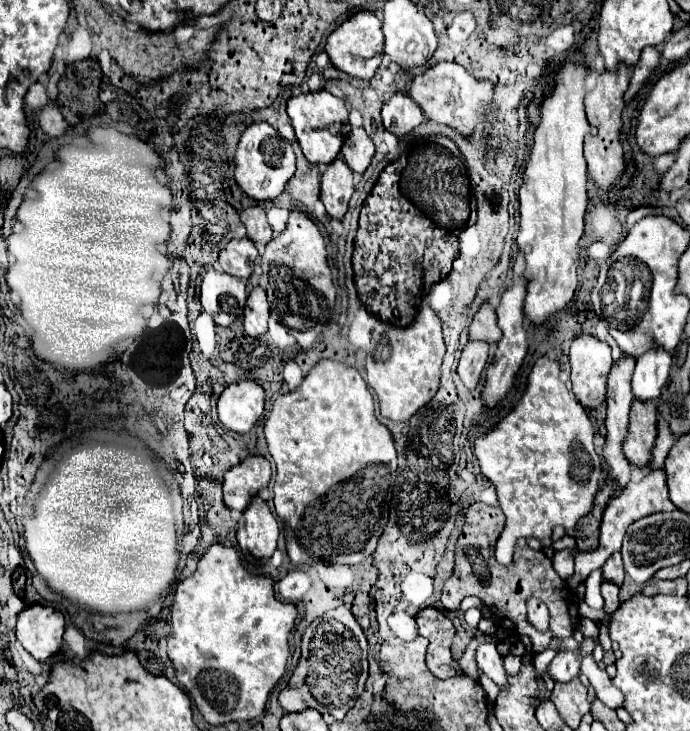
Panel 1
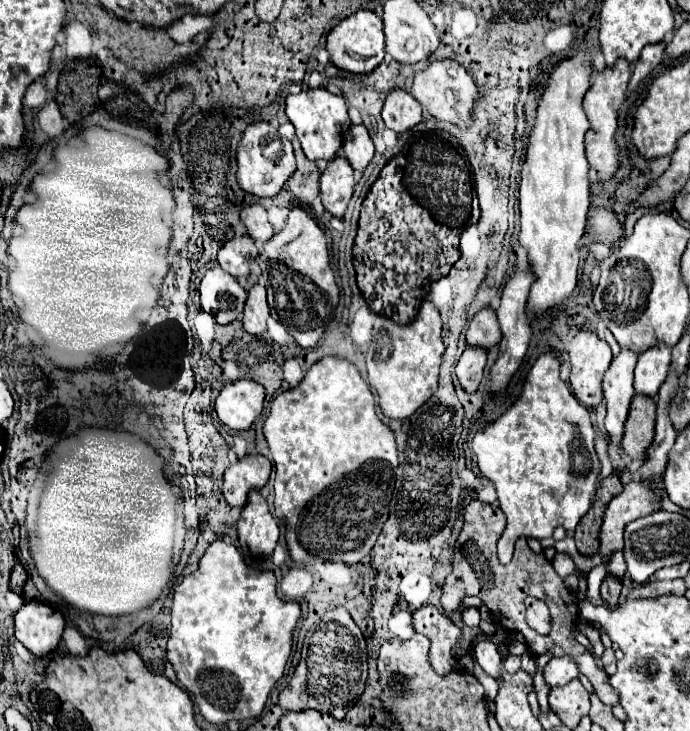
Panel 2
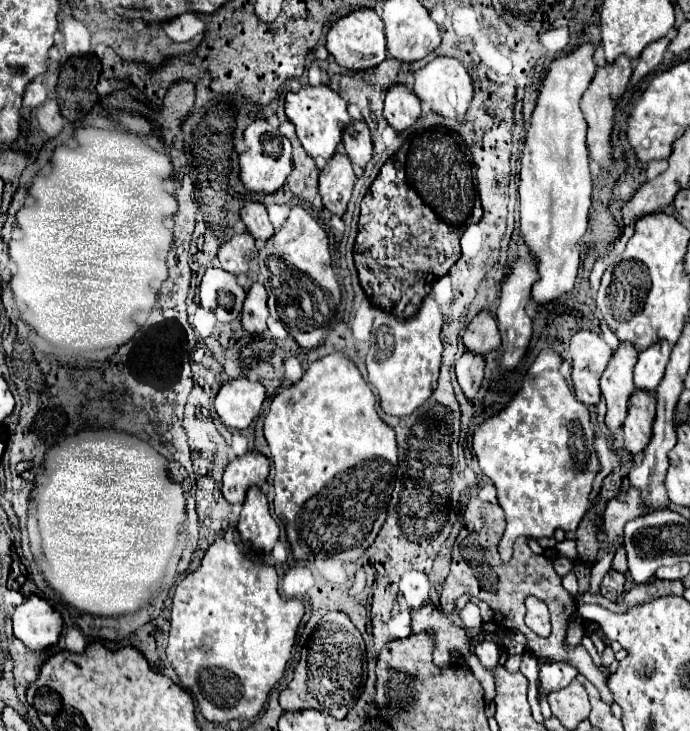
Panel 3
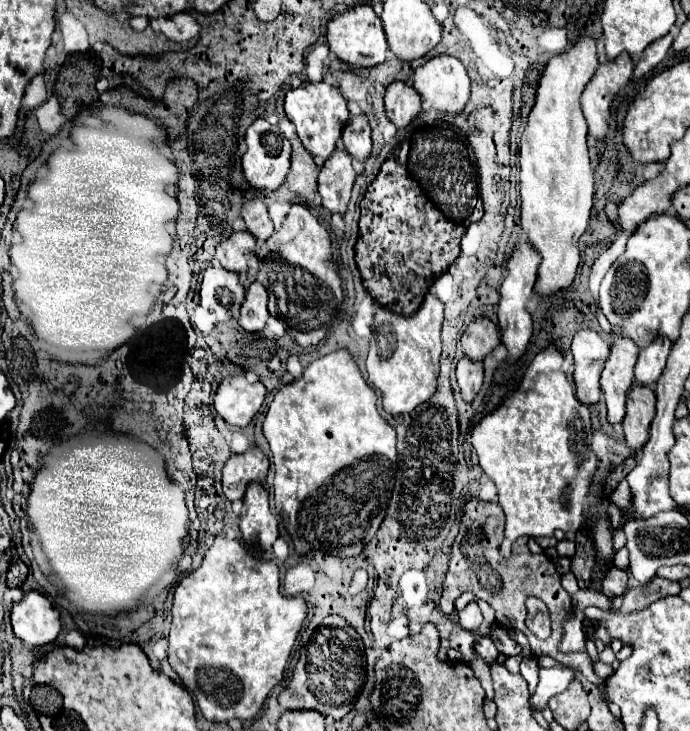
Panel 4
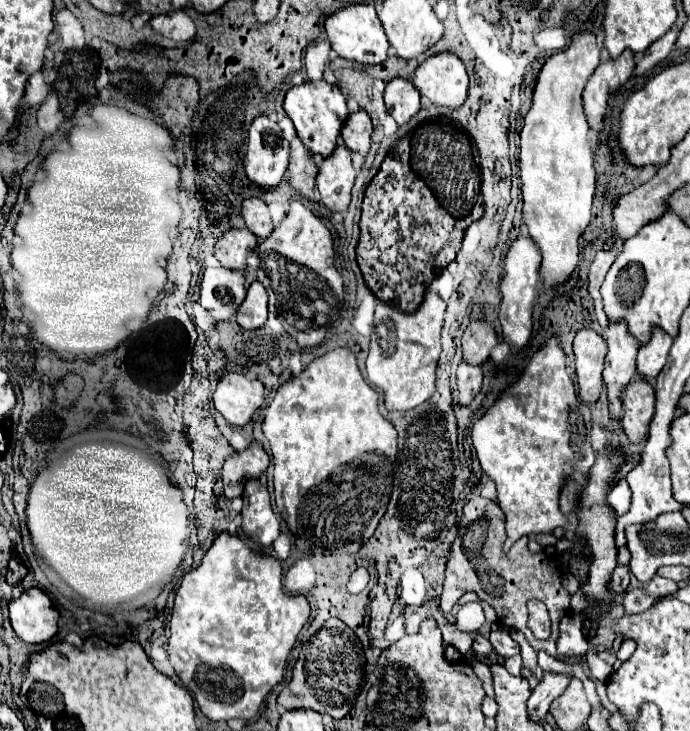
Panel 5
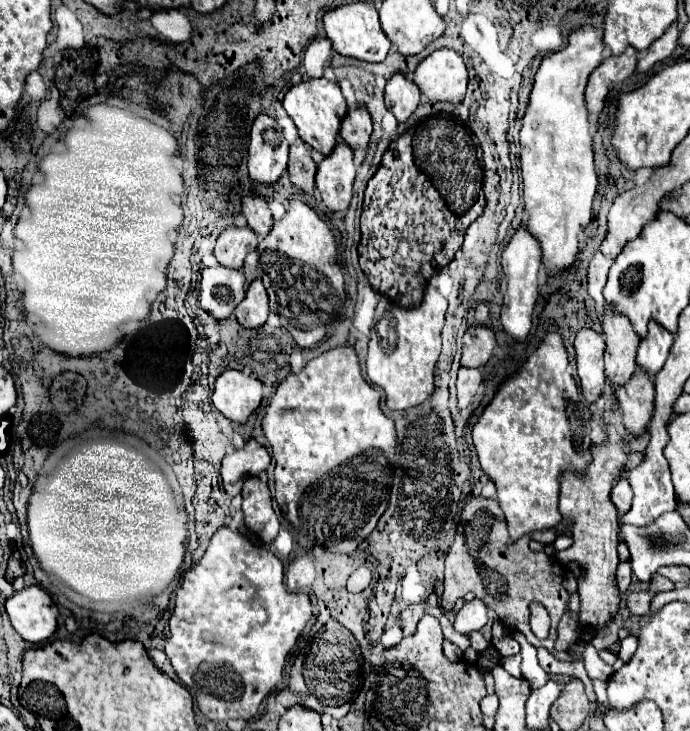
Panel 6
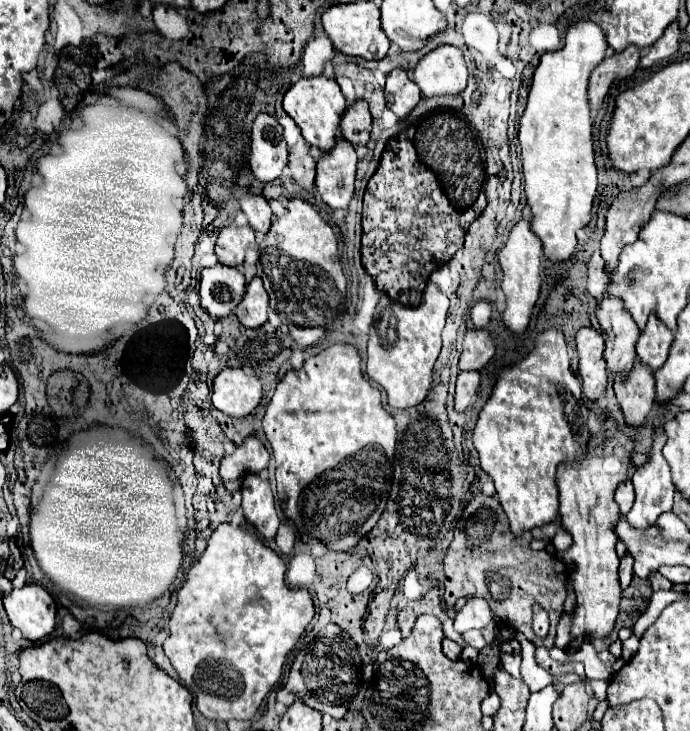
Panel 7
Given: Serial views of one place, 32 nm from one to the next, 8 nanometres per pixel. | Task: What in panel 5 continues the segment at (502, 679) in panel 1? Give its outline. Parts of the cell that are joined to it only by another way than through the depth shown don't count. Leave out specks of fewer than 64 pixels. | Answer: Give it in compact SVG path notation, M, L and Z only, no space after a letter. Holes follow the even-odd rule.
M474 634L474 644L472 644L472 650L476 652L476 654L480 654L480 656L488 656L488 654L492 654L494 652L494 648L492 648L492 644L482 636L482 634Z

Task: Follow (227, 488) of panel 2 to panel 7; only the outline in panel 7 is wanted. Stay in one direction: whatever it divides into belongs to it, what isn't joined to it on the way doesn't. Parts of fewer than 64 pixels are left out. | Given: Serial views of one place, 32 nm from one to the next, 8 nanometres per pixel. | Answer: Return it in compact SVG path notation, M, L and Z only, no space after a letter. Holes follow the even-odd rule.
M248 436L240 446L234 448L234 452L222 458L220 476L224 486L230 492L238 490L244 474L264 470L268 466L268 460L270 460L270 454L266 446L256 436Z

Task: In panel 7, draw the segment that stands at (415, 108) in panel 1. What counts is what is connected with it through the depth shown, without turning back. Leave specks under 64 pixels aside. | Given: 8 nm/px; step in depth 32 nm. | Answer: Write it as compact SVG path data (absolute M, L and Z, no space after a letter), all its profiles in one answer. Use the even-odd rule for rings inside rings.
M394 68L388 74L384 90L386 90L386 104L398 118L406 118L410 114L410 110L422 98L420 88L414 84L414 80L408 76L408 72L402 68Z

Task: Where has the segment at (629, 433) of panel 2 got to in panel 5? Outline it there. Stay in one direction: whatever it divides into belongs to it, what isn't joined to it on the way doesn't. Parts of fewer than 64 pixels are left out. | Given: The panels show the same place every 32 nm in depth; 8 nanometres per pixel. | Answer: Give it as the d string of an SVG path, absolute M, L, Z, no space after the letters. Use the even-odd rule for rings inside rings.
M636 376L622 394L624 416L622 426L630 442L640 442L648 436L648 424L654 416L654 388L648 380Z

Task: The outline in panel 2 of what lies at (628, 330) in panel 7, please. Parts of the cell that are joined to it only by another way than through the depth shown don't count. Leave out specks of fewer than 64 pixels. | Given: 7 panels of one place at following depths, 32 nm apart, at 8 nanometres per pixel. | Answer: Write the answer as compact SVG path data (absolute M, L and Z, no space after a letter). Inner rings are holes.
M622 348L620 354L612 360L608 372L604 374L604 380L602 380L602 388L604 388L604 398L608 402L608 414L606 414L606 430L610 432L610 446L608 446L608 452L610 452L610 460L614 464L614 468L620 474L620 480L622 484L628 484L630 482L630 472L620 456L620 450L618 450L618 442L620 442L620 436L624 434L624 422L626 422L626 416L628 416L628 406L630 406L630 400L634 396L634 388L632 388L632 372L634 372L634 366L636 366L636 360L638 360L638 354L628 350L628 348Z

